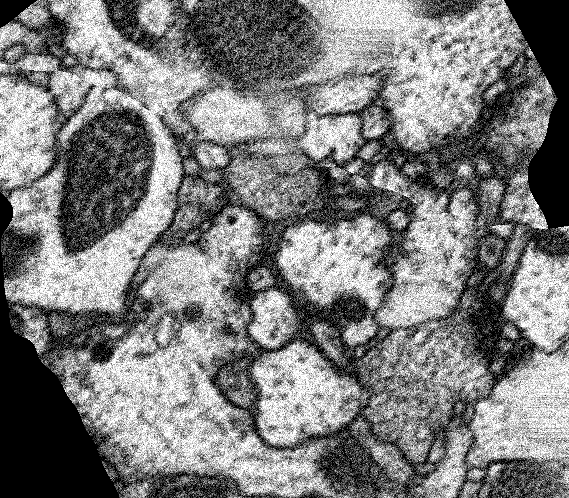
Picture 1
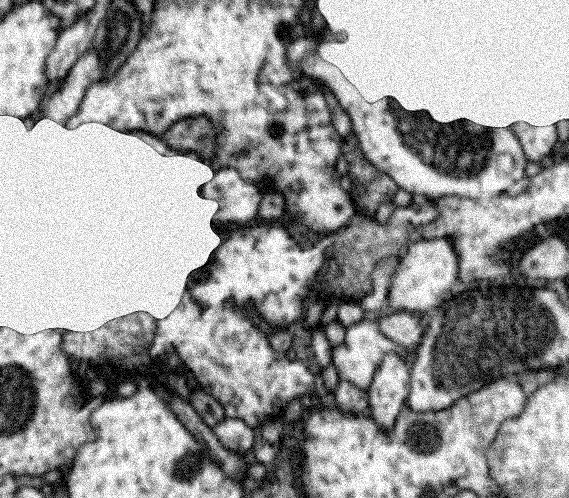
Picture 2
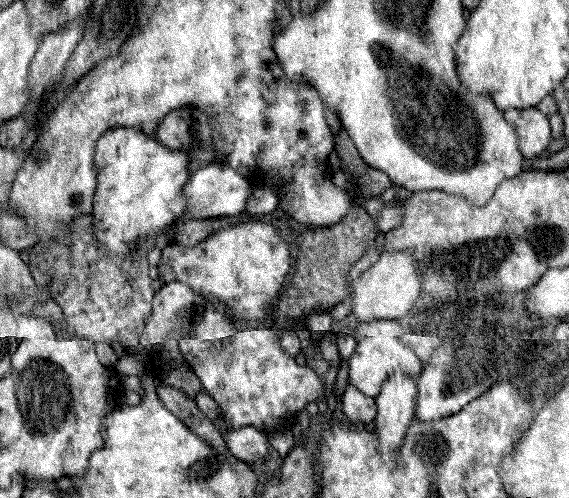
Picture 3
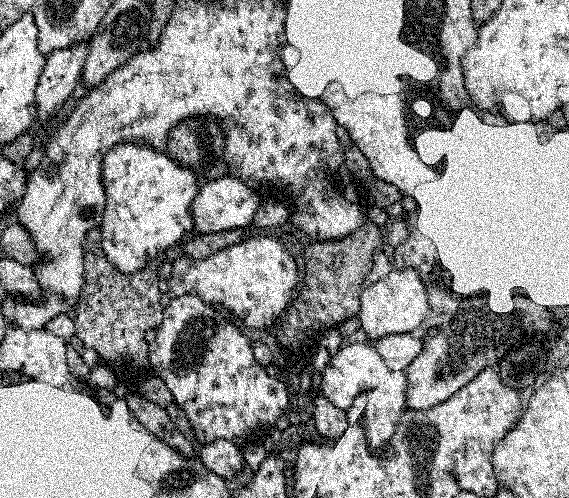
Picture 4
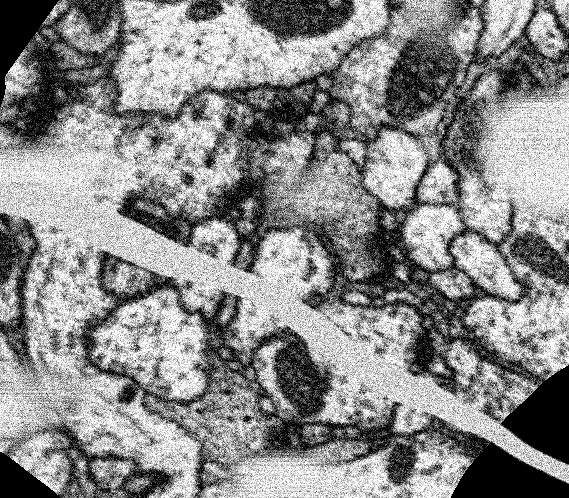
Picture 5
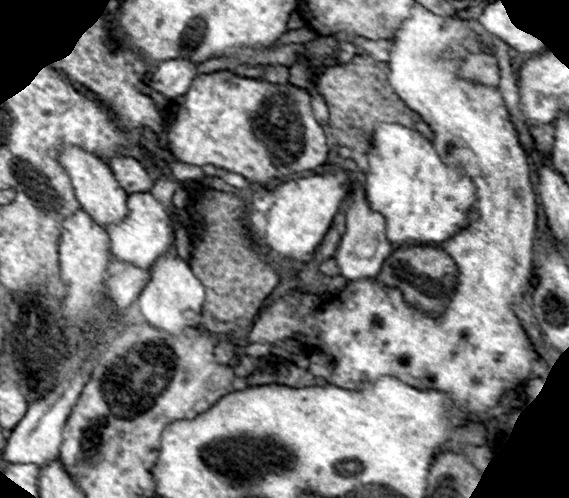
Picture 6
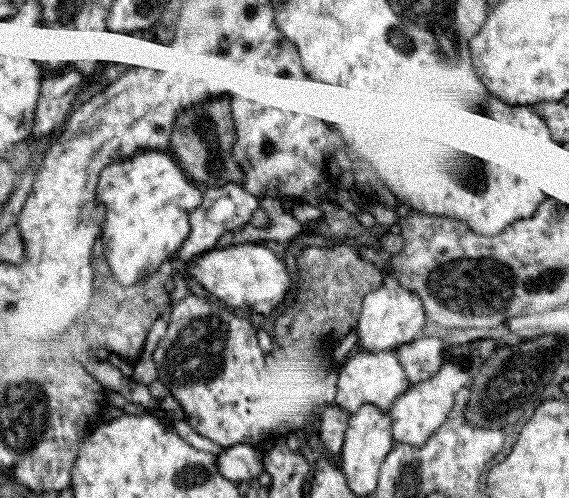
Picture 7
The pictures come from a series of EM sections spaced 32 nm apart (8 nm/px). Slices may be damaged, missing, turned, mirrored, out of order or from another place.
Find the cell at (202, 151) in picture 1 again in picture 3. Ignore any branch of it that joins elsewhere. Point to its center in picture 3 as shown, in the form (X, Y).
(392, 217)

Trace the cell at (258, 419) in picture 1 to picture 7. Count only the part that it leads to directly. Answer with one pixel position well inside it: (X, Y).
(148, 198)

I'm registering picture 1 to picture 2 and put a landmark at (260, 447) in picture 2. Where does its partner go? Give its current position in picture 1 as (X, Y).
(462, 178)

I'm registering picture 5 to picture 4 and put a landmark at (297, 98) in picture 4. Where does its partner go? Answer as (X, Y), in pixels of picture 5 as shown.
(172, 116)

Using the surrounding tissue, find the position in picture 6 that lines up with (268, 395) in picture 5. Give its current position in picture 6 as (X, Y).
(316, 118)

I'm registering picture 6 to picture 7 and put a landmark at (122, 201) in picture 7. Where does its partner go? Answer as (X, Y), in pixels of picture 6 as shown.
(438, 177)

